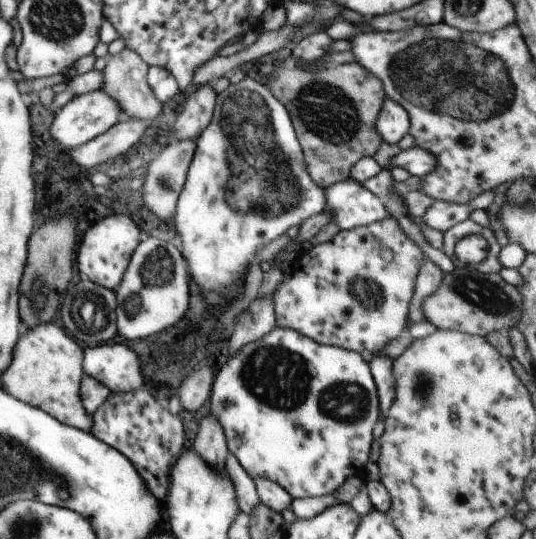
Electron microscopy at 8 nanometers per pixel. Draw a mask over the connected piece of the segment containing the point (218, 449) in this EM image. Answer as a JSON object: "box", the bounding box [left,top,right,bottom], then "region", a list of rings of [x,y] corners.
{"box":[193,414,230,473],"region":[[[211,414],[199,421],[199,431],[197,431],[193,451],[217,473],[226,472],[226,460],[230,451],[223,427]]]}

